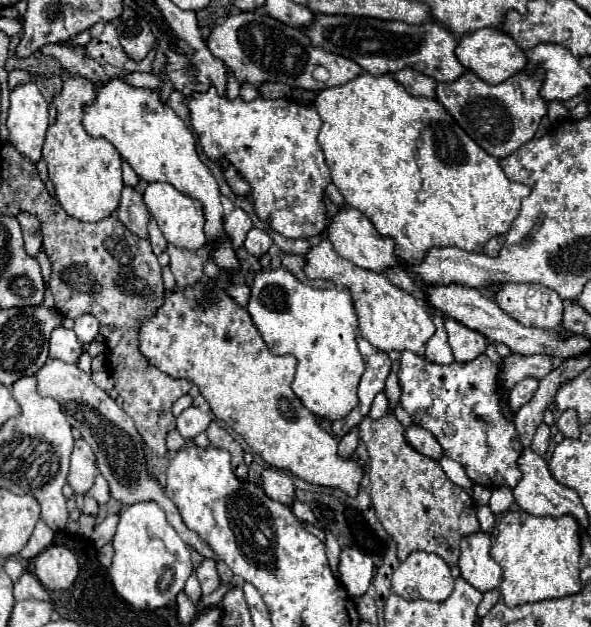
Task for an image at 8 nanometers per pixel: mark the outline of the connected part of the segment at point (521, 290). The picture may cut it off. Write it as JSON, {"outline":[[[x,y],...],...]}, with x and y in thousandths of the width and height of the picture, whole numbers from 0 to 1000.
{"outline":[[[854,453],[838,482],[885,520],[946,526],[953,514],[953,478],[915,453]]]}

